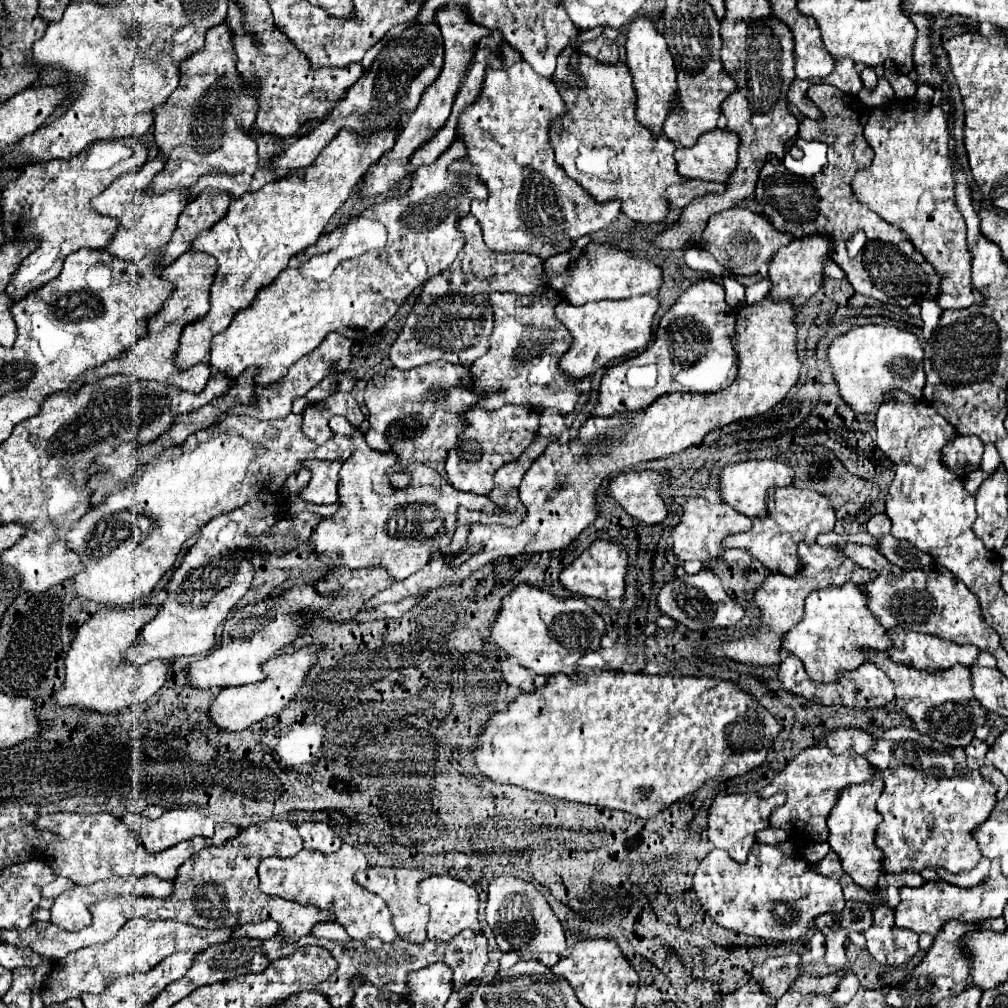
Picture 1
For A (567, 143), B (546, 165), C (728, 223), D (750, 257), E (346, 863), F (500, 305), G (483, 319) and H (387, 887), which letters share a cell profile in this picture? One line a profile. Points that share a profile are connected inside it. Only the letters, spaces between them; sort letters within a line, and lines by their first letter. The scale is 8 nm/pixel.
A
B
C D
E
F
G
H

